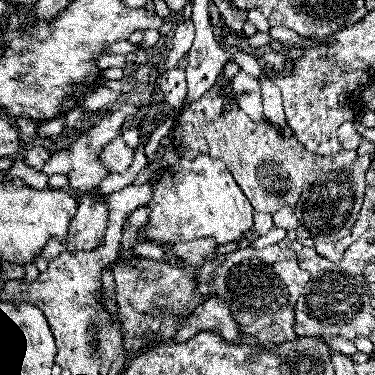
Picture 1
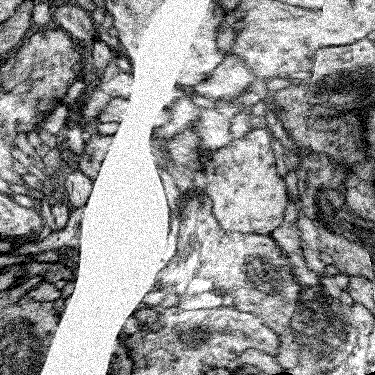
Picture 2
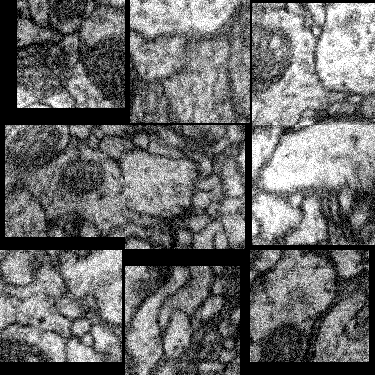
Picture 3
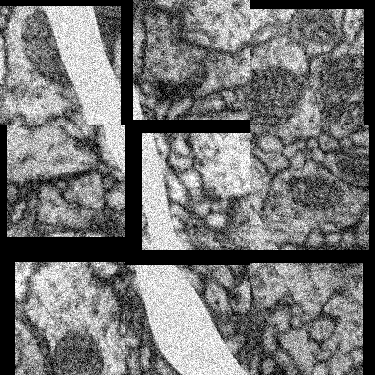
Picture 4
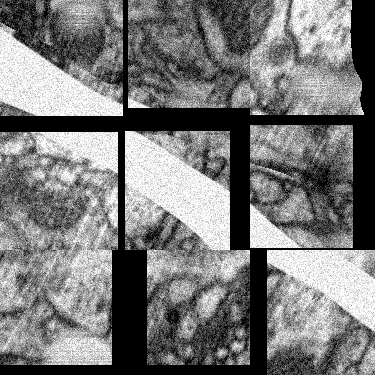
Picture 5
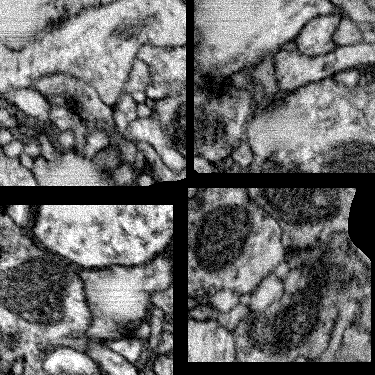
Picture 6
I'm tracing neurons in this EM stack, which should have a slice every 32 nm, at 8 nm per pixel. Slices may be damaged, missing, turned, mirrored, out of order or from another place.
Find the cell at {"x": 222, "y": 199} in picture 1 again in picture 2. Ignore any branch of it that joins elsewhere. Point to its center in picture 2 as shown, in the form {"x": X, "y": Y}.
{"x": 244, "y": 189}

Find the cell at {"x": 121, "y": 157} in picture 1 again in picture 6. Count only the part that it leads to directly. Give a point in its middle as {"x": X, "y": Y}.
{"x": 346, "y": 34}

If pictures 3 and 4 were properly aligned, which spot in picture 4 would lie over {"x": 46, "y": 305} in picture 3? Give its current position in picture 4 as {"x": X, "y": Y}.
{"x": 345, "y": 325}

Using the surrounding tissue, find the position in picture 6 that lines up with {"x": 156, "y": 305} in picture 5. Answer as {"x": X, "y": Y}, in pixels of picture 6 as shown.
{"x": 82, "y": 89}

